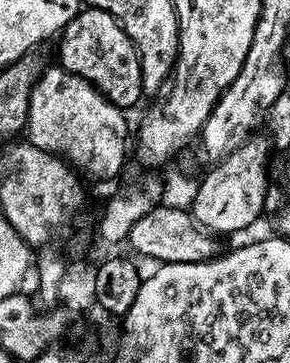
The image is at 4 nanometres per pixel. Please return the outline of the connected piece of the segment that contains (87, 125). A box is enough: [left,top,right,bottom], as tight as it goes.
[26,64,130,178]

